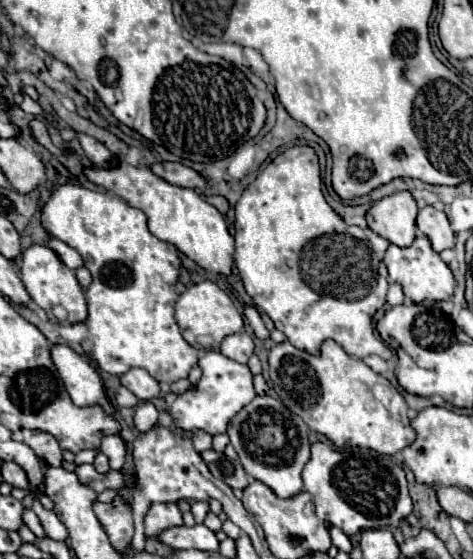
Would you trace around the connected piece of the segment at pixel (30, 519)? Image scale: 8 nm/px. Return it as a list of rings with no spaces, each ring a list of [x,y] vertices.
[[[26,508],[26,512],[24,512],[24,524],[26,524],[38,538],[44,538],[44,536],[46,536],[46,532],[44,532],[44,528],[42,528],[42,524],[40,524],[40,518],[38,518],[30,508]]]

